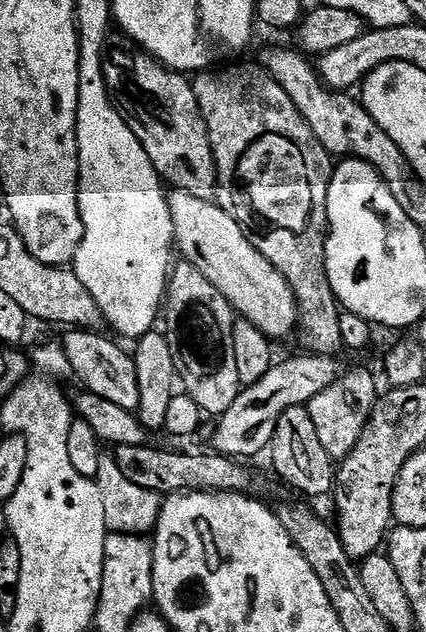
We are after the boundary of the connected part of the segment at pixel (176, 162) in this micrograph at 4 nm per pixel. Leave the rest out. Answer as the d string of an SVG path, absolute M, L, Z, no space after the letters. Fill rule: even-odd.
M118 48L115 52L110 50L105 53L106 84L110 87L114 103L118 105L128 126L133 128L136 138L140 138L140 146L144 146L152 166L167 185L184 190L188 194L196 194L196 198L214 200L218 188L218 171L214 165L210 135L194 93L193 83L183 73L164 67L146 52L133 51Z

